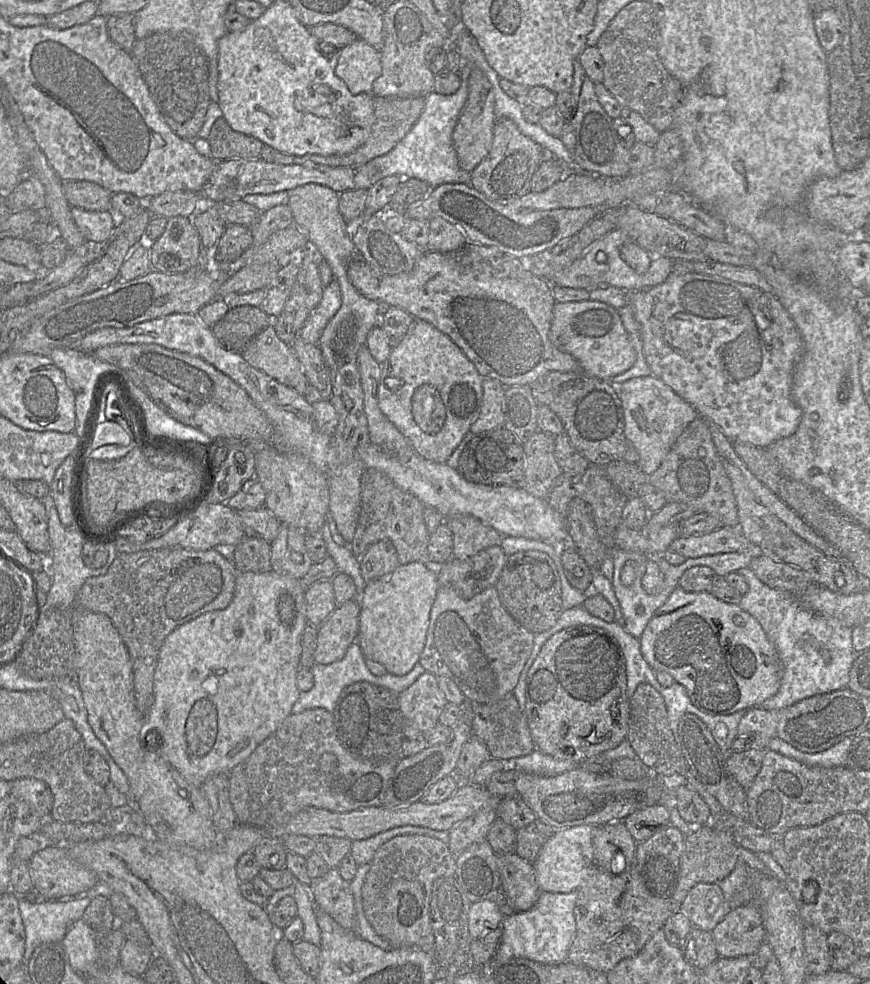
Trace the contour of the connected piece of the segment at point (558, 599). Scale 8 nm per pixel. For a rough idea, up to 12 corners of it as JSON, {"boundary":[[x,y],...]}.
{"boundary":[[546,553],[508,556],[495,587],[534,635],[563,612],[559,571]]}

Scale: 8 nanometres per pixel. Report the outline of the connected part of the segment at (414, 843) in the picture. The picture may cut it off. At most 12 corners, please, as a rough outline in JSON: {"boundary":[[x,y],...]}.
{"boundary":[[429,836],[375,852],[364,914],[393,948],[438,963],[430,919],[437,879],[457,857]]}

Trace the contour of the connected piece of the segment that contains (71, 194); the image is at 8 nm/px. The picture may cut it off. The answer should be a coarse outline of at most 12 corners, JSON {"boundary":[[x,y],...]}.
{"boundary":[[64,181],[71,207],[108,211],[113,193],[90,181]]}

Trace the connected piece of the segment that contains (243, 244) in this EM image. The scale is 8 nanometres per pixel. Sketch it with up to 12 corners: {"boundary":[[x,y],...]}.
{"boundary":[[226,224],[213,259],[232,263],[252,245],[251,227]]}

